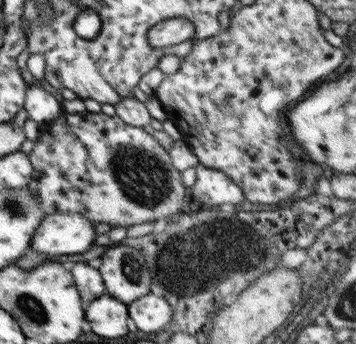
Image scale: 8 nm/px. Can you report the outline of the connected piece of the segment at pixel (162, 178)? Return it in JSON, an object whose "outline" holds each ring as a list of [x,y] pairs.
{"outline":[[[103,112],[63,113],[52,123],[42,127],[39,139],[29,154],[33,166],[29,193],[40,199],[46,215],[80,213],[91,223],[110,223],[113,227],[129,227],[173,217],[186,210],[188,188],[183,184],[181,172],[174,166],[170,154],[147,133],[144,128],[127,125],[117,114],[113,117]]]}

